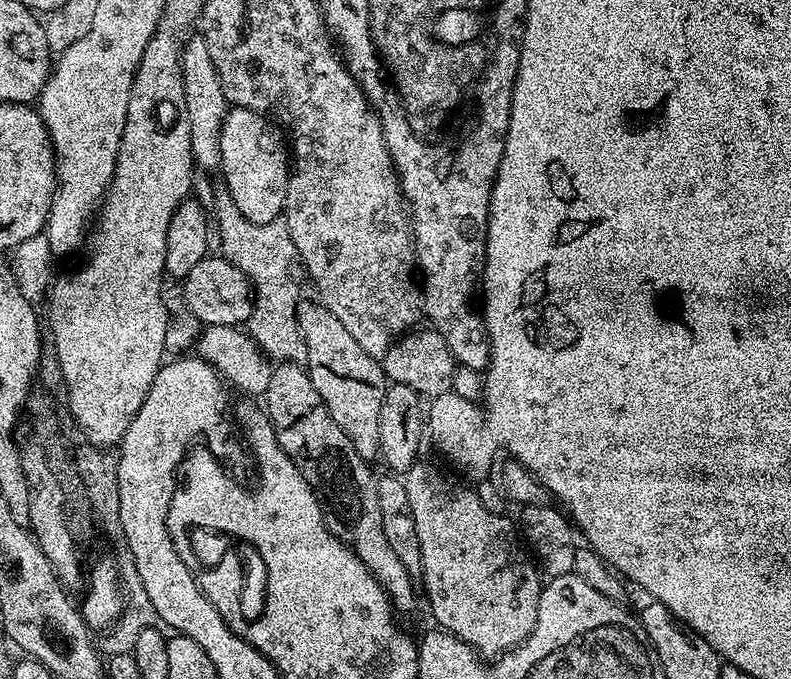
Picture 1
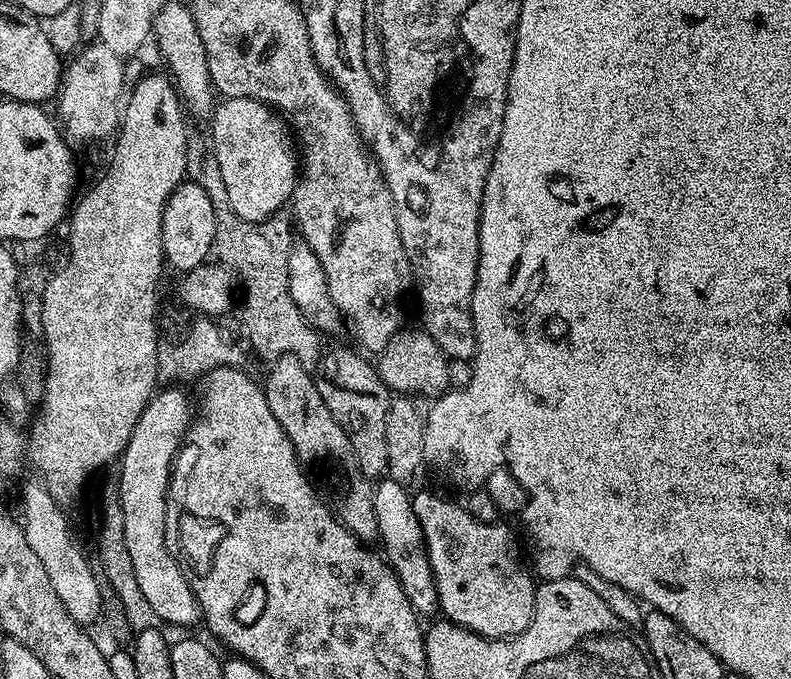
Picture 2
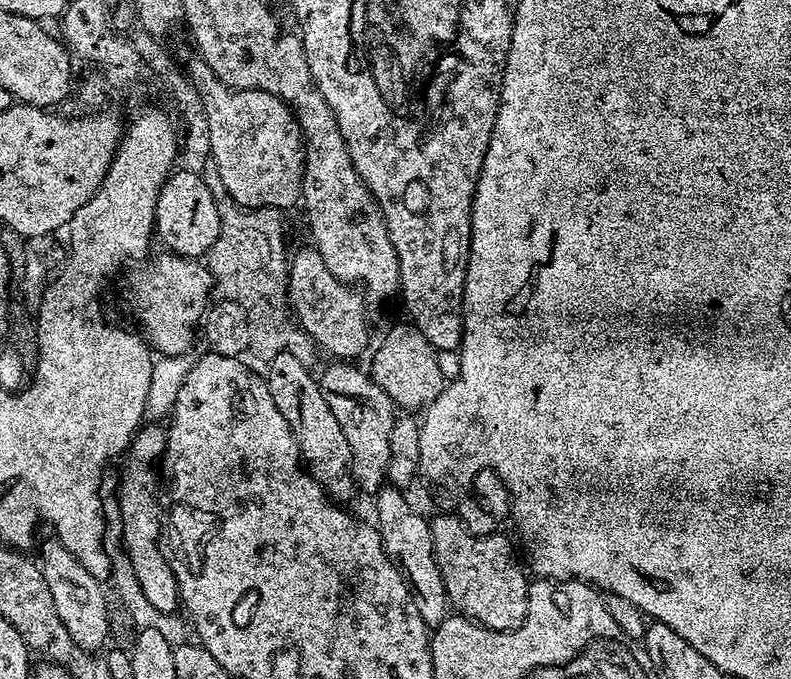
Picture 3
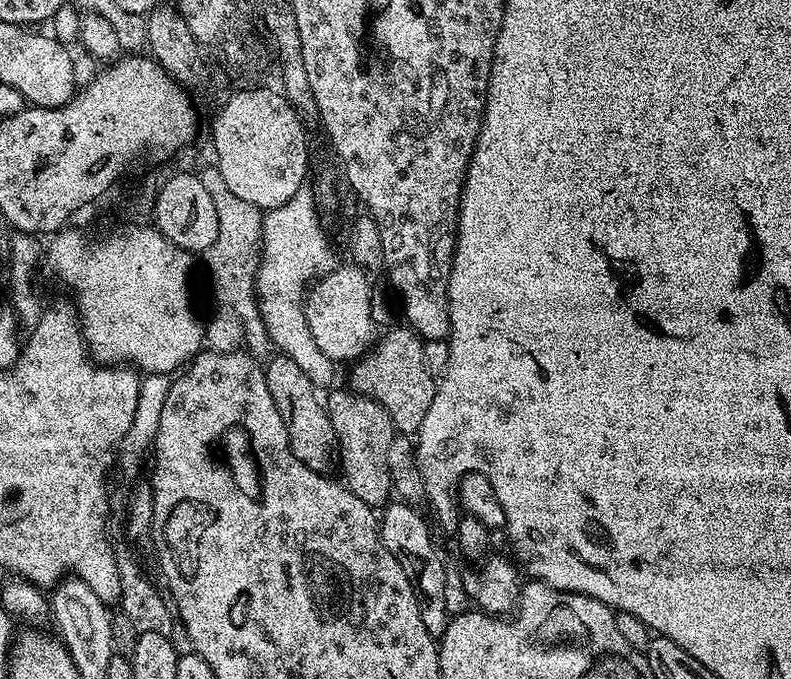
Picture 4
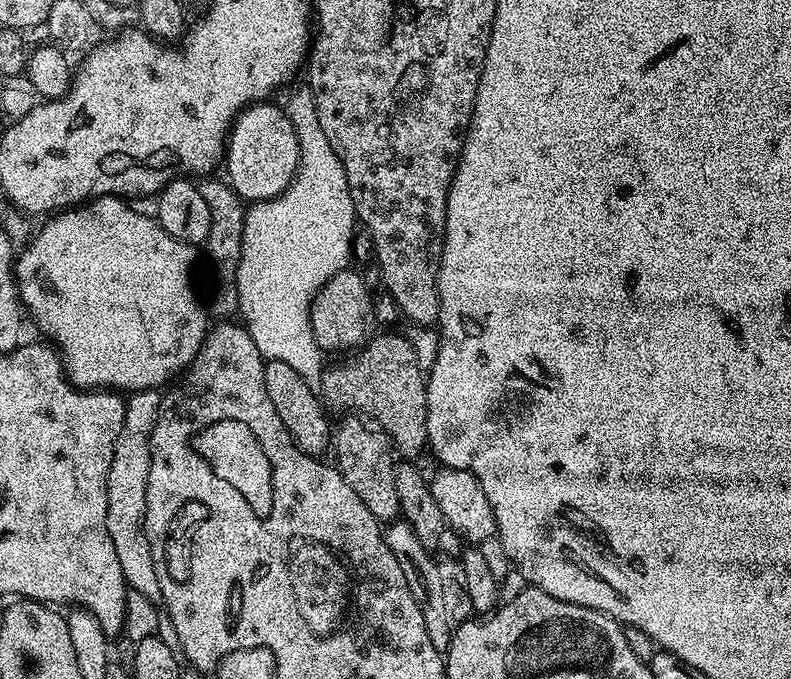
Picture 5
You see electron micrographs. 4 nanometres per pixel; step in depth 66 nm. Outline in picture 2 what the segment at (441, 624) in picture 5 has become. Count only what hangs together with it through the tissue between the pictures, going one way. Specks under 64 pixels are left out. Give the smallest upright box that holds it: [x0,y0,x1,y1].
[373,478,440,618]

